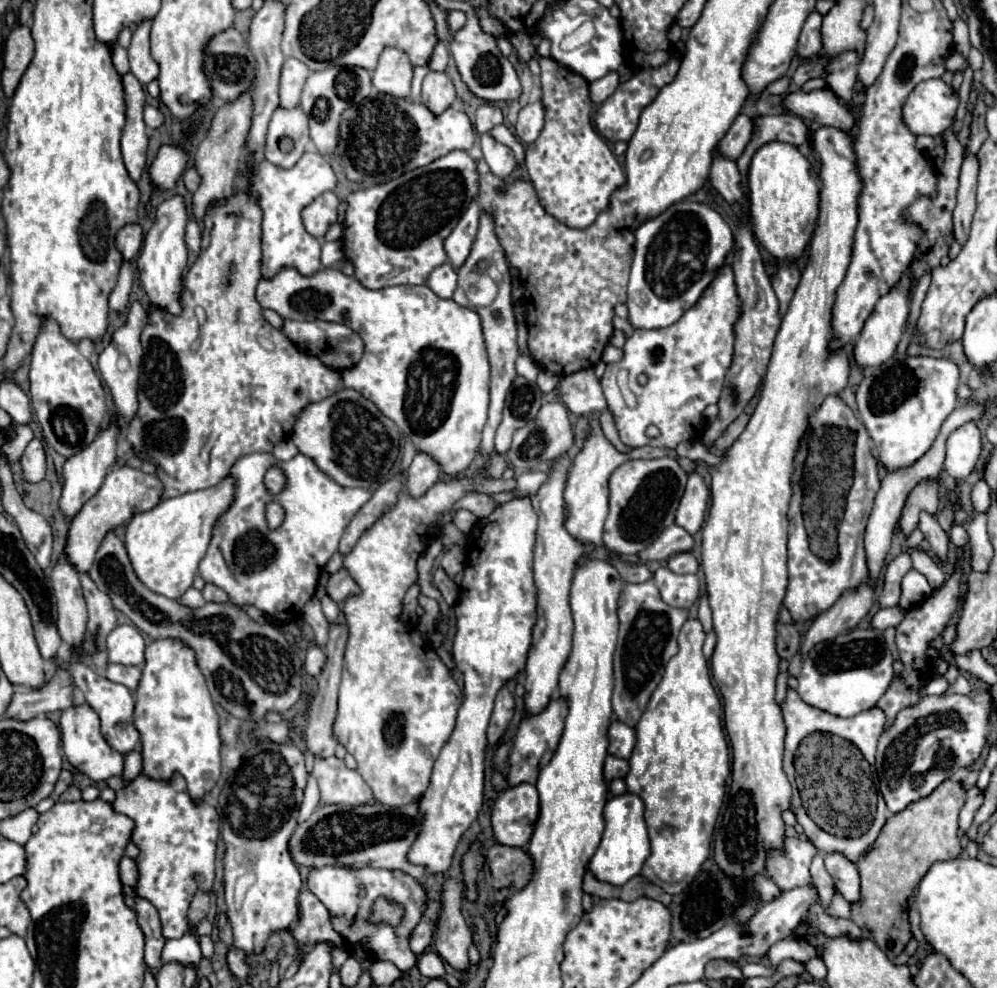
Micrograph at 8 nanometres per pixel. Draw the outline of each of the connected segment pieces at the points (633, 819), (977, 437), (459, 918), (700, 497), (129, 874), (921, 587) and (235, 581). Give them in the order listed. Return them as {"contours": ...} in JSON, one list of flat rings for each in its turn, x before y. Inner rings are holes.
{"contours":[[[623,793,619,797,611,797,607,801,605,811,603,811,603,817,605,817,603,839,589,863,589,871,599,881,605,881,611,885,625,885,631,877,641,873,641,867,651,853,643,811,645,811,643,801,633,793]],[[963,425,947,439,945,471,955,479,965,479,981,455,981,433,977,425]],[[449,879,443,885,443,907,435,929,435,947,439,957,457,971,469,971,471,961,467,949,473,943,473,933,461,913,461,893,463,883,459,879]],[[691,473,679,509,675,513,675,525,683,527,689,535,695,535,705,521,707,507,709,507,709,489,699,473]],[[123,857,119,863,119,877,125,887,135,885,135,861,131,857]],[[911,569,903,577,903,583,901,583,901,601,899,601,899,607,911,609,911,607,919,605,919,601,925,601,931,593,933,593,933,589,927,583,927,579,919,571]],[[271,453,243,455,233,463,231,477,235,479,235,485,237,485,235,497,229,509,217,519,213,527,209,549,199,563,199,575,207,583,221,587,235,605,245,605,245,603,255,605,259,611,263,611,267,617,279,623,297,621,301,617,305,603,315,593,315,585,323,567,327,565,331,555,337,551,337,545,345,527,355,517,355,513,369,501,371,493,367,489,349,489,349,487,335,485,331,477,327,477,325,473,319,473,319,469,315,469,315,463,301,453,283,463,279,463],[271,465,281,465,287,475,287,487,279,495,267,493,263,485,263,475,267,473],[271,501,277,501,285,509,285,521,277,529,269,529,267,519,265,519,265,507]]]}

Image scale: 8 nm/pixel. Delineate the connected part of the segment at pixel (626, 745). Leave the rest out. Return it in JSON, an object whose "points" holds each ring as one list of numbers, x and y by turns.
{"points":[[615,721,609,725,609,753,621,759,629,759,631,751,635,747,633,729,621,721]]}

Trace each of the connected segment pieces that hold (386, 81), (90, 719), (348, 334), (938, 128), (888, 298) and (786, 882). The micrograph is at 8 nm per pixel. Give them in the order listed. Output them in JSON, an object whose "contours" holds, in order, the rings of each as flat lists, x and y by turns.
{"contours":[[[385,49,379,57,379,65,373,71,373,85,379,93,391,97,409,97,413,79,413,67,407,55,399,49]],[[81,703,81,705,73,705,65,709,59,721,59,729,61,729,61,743,63,743,61,747,67,761,77,771,87,775,91,781,107,781,109,777,123,773,123,755,115,753,107,745,107,741,103,741,103,735,99,731,99,717,89,705]],[[285,319,281,329,289,341,303,353,317,357,325,367,333,371,345,371,353,367,359,357,363,355,363,341,361,337,345,323,327,323,327,321,293,321]],[[941,79,921,81,907,97,901,113,909,131,919,135,941,135,951,127,957,111,957,95]],[[907,269,903,273,901,281,887,295,883,295,877,301,873,313,867,317,867,321,863,325,863,331,859,335,859,341,855,343,855,349,853,349,853,359,855,359,859,369,879,367,879,365,883,365,885,361,889,361,895,355,897,343,899,343,899,339,903,335,905,323,907,323,907,317,909,317,909,303,911,303,911,297,909,297,909,277,911,277,911,271]],[[785,839,785,851,771,851,767,857,767,875,781,887,793,889,799,885,811,885,809,865,817,855,817,847,811,841]]]}

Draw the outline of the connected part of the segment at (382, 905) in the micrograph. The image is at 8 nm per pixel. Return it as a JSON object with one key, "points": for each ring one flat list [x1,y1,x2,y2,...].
{"points":[[379,899,379,901,375,901,375,909,373,909,371,919,373,921,383,921,383,923,389,923,389,925,395,927,399,923,401,915,403,915,403,909,399,905,391,905,389,901]]}

